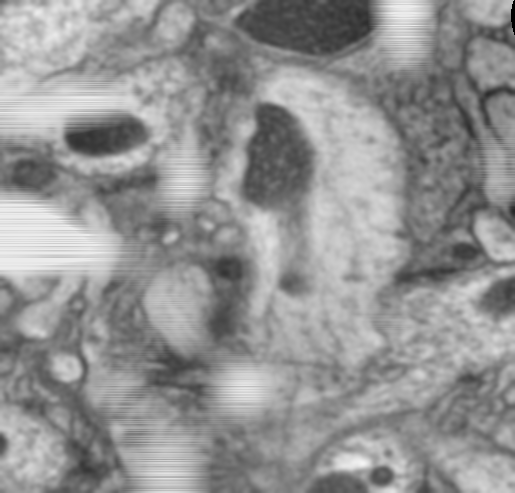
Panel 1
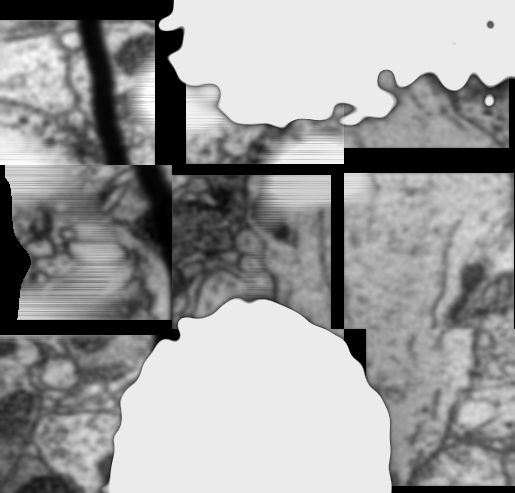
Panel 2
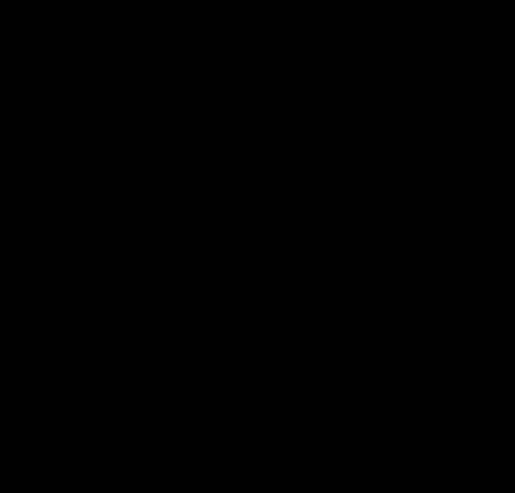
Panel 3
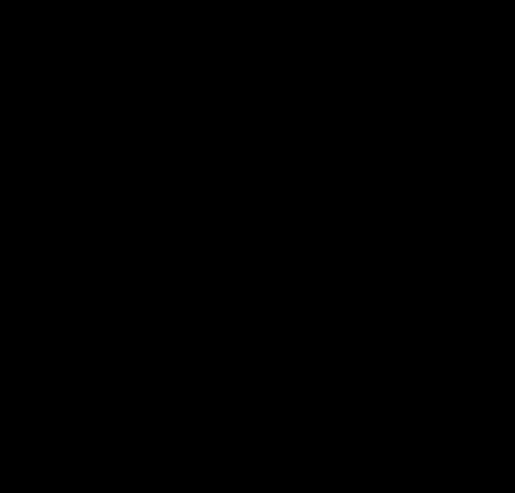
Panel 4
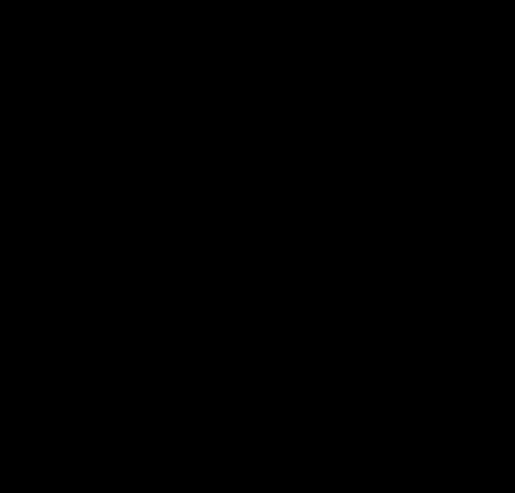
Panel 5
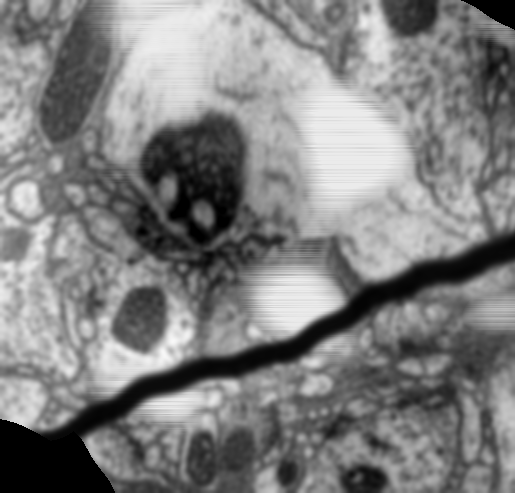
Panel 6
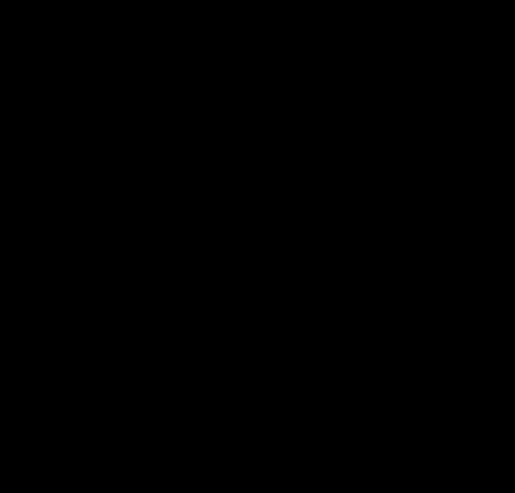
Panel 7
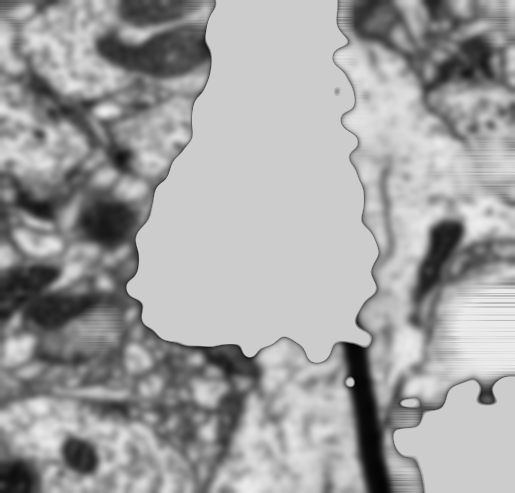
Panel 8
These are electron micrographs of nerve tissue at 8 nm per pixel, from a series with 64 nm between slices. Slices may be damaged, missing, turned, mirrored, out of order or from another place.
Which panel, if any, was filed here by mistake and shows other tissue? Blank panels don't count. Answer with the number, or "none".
none

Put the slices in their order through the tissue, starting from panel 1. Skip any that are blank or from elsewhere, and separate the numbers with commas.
1, 6, 2, 8

